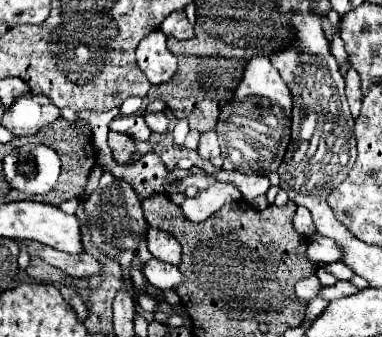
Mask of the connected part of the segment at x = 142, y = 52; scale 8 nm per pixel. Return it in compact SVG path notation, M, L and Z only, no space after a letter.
M160 29L140 41L136 63L152 85L166 83L176 73L176 57L166 47L166 35Z

